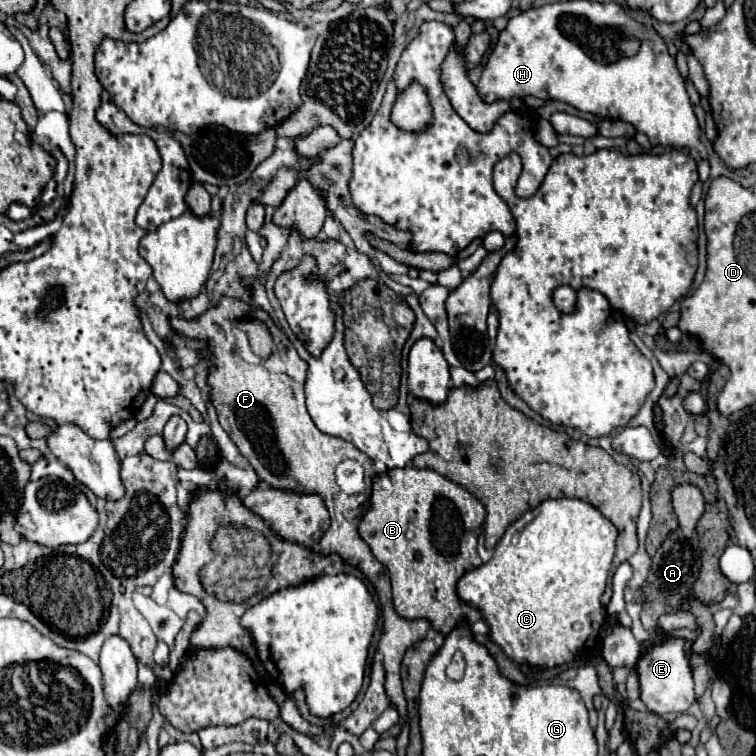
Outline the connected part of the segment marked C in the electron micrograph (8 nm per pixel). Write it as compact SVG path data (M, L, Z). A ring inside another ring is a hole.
M567 497L547 499L507 527L505 535L495 545L493 557L459 579L457 595L461 601L481 611L483 621L489 625L491 639L511 661L525 661L533 667L545 669L575 665L589 659L599 649L597 635L605 623L601 595L605 591L609 567L615 555L615 537L615 525L593 505Z

